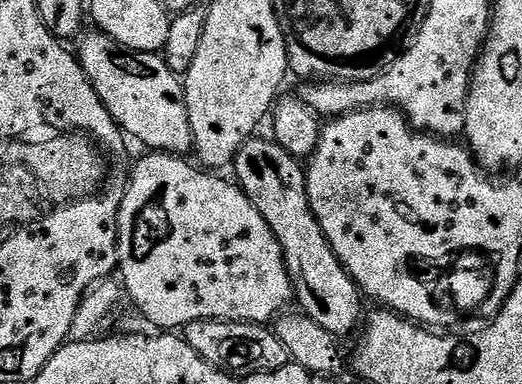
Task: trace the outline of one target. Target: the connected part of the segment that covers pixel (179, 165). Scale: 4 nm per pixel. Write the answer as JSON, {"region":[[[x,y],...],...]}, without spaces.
{"region":[[[147,153],[147,156],[136,167],[134,164],[130,168],[127,191],[123,194],[119,210],[119,265],[117,268],[118,274],[120,276],[123,274],[121,283],[125,288],[126,298],[128,295],[135,302],[136,309],[155,326],[152,327],[155,329],[182,329],[193,321],[202,319],[220,319],[226,323],[270,324],[272,320],[288,310],[287,302],[290,304],[293,299],[291,278],[287,272],[277,237],[273,237],[265,217],[257,213],[253,201],[249,201],[249,197],[245,197],[245,193],[230,178],[222,179],[219,176],[222,174],[200,169],[194,162],[193,164],[187,162],[191,161],[177,155]]]}

